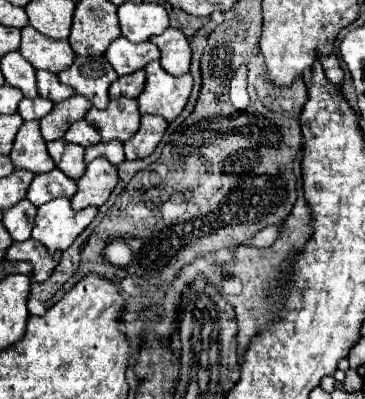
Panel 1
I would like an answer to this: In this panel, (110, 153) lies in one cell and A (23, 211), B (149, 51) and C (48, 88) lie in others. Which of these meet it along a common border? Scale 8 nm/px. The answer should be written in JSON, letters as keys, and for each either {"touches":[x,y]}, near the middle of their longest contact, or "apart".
{"A":"apart","B":"apart","C":"apart"}

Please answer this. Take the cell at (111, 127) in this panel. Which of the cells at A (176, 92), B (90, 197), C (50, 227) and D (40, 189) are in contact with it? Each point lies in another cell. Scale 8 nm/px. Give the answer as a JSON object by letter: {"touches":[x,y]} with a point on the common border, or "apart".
{"A":{"touches":[138,106]},"B":"apart","C":"apart","D":"apart"}

